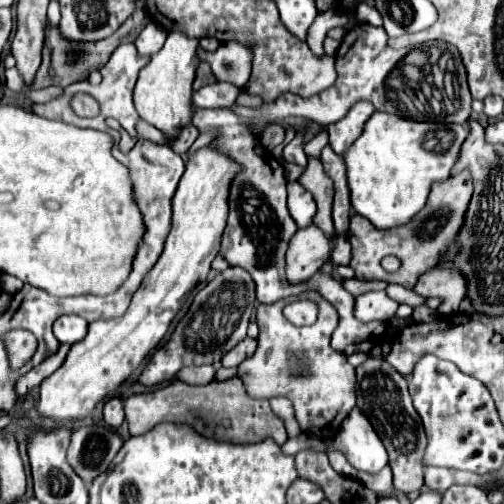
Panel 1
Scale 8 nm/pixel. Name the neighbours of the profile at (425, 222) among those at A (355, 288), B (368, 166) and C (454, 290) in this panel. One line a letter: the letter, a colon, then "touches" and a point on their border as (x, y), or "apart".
A: touches (370, 280)
B: touches (407, 220)
C: touches (422, 274)

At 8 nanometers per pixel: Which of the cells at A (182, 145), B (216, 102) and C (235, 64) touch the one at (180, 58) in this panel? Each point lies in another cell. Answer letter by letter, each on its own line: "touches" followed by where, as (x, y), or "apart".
A: touches (182, 131)
B: touches (191, 100)
C: touches (197, 54)

